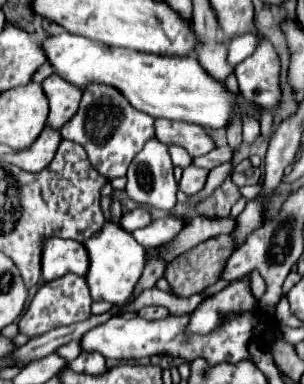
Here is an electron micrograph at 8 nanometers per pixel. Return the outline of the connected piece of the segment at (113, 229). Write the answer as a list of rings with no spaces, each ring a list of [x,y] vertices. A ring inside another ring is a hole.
[[[109,197],[101,198],[101,208],[104,213],[106,225],[96,235],[92,235],[84,245],[90,255],[90,269],[86,273],[86,281],[90,285],[90,293],[94,301],[108,301],[112,305],[128,305],[134,299],[134,289],[142,277],[146,265],[146,249],[136,243],[136,239],[124,231],[118,223],[110,219]]]

